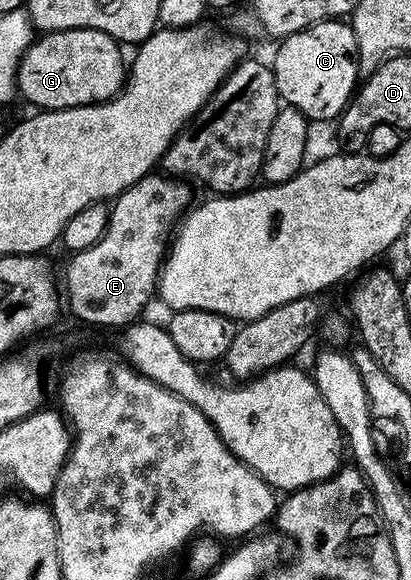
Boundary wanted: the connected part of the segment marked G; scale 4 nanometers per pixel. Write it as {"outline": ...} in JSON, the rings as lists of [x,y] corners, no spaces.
{"outline":[[[68,28],[65,32],[49,32],[41,35],[20,57],[16,66],[16,87],[19,95],[37,109],[77,108],[83,104],[98,104],[113,99],[126,83],[126,60],[116,53],[118,41],[110,34],[93,28]]]}

